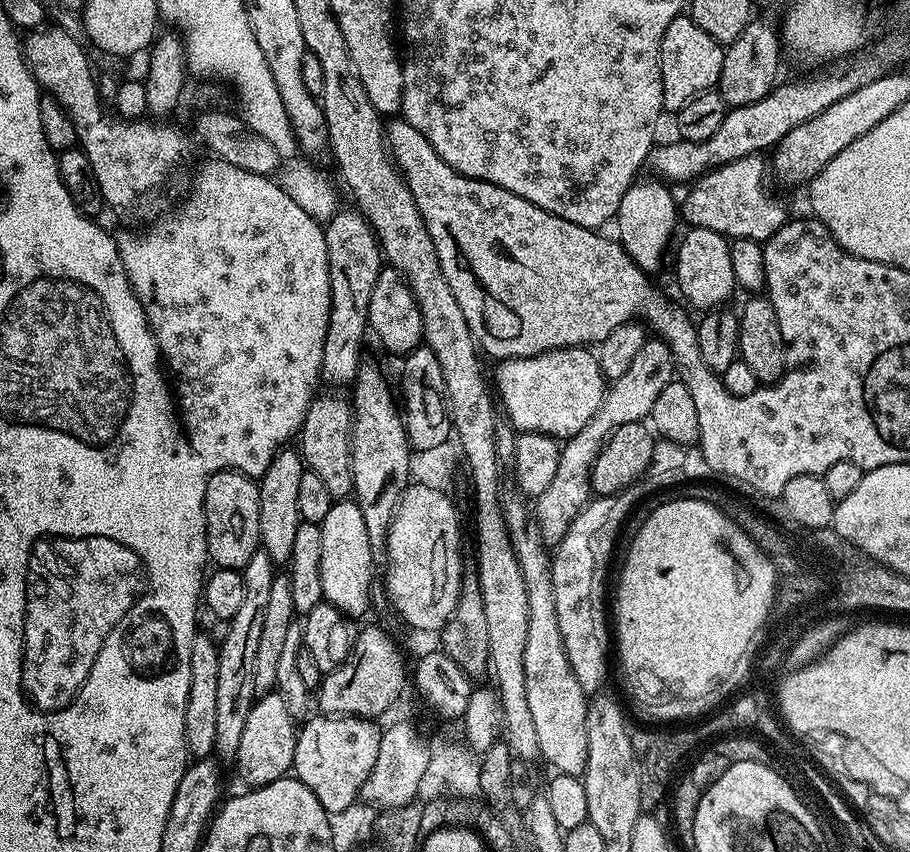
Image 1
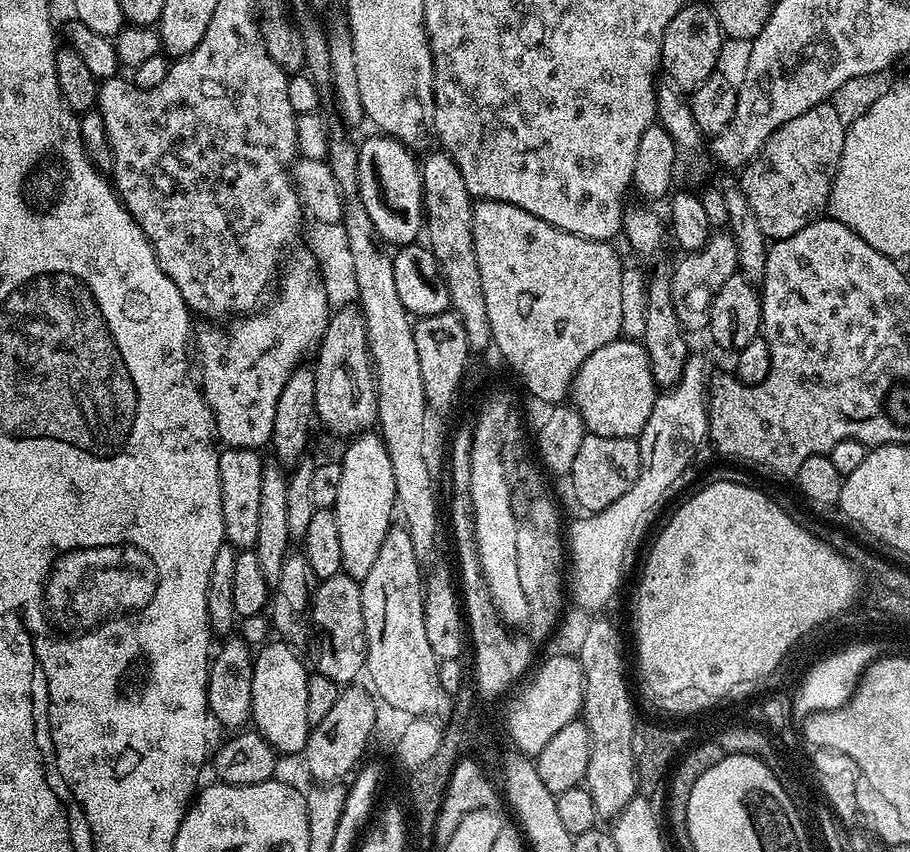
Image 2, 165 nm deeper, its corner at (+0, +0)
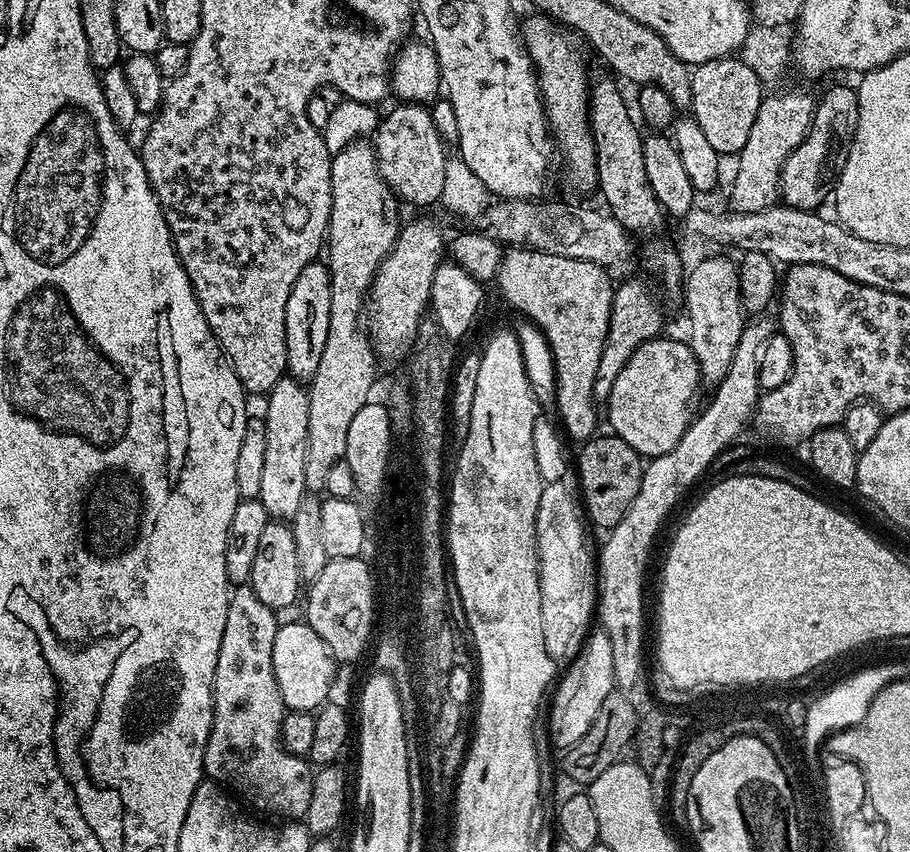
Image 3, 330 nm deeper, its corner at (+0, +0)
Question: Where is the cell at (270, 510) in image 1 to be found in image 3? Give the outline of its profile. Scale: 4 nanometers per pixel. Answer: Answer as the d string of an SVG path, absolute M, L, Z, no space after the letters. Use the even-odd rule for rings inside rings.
M313 262L298 274L294 286L290 286L290 298L286 298L286 366L287 375L294 380L311 382L318 374L318 362L322 362L322 350L326 350L326 334L330 330L330 290L332 275L328 273L327 263Z

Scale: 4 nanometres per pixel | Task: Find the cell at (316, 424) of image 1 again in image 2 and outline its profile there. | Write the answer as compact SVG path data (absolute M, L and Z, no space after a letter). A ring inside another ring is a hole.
M359 307L337 308L328 317L326 334L314 353L316 420L336 436L355 437L377 423L376 377L367 346L367 328Z

